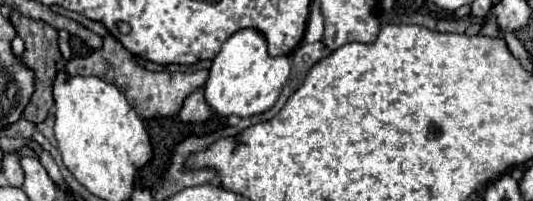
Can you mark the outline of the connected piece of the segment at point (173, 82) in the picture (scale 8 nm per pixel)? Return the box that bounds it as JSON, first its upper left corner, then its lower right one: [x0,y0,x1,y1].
[65,35,209,119]

